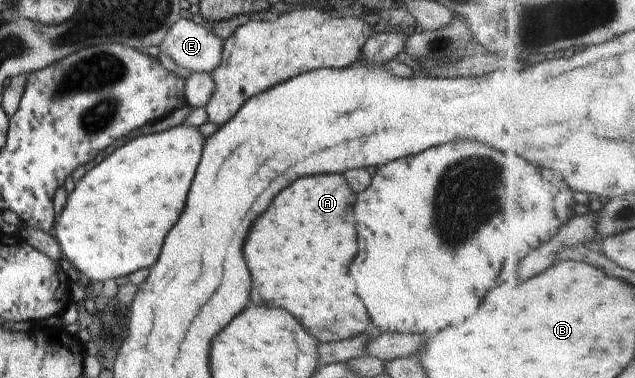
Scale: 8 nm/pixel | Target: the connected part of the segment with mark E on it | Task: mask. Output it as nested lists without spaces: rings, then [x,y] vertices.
[[[181,17],[171,25],[161,43],[177,66],[195,73],[213,72],[222,59],[224,40],[211,34],[207,28]]]

